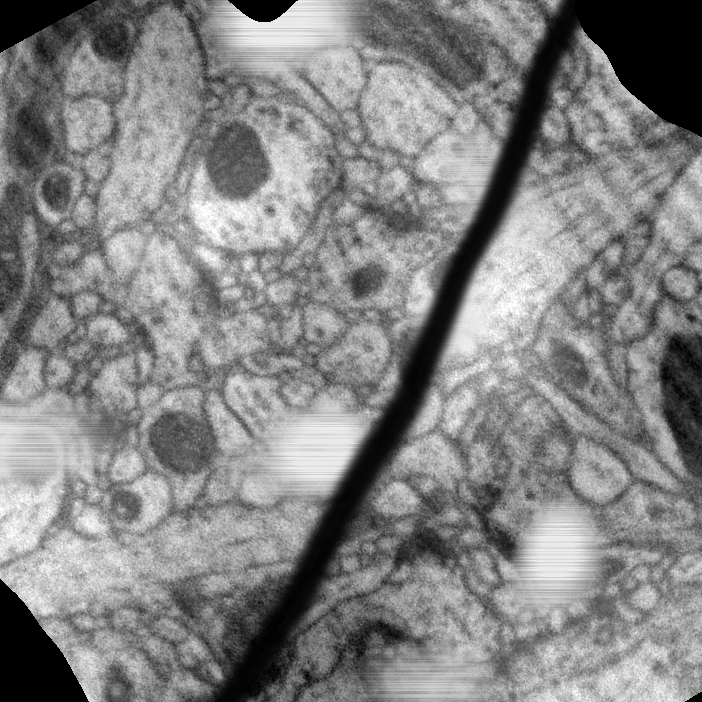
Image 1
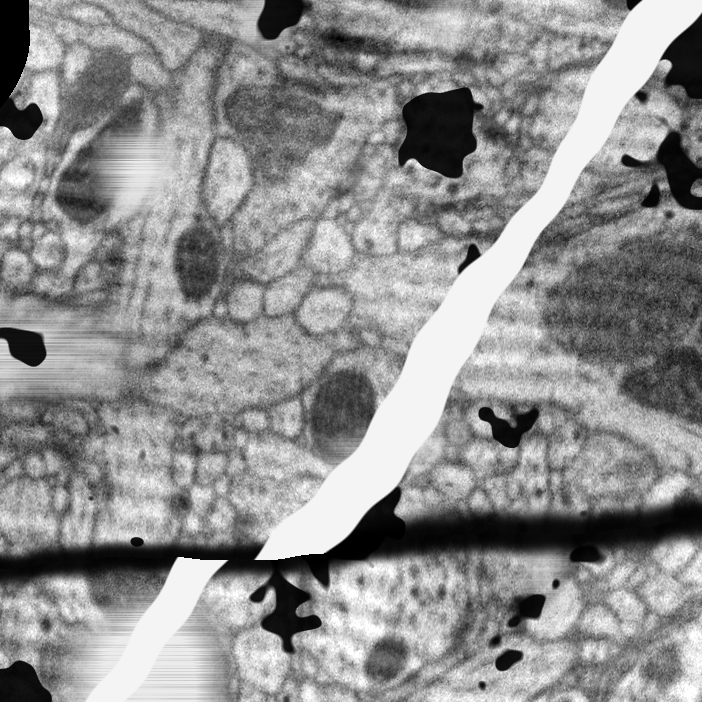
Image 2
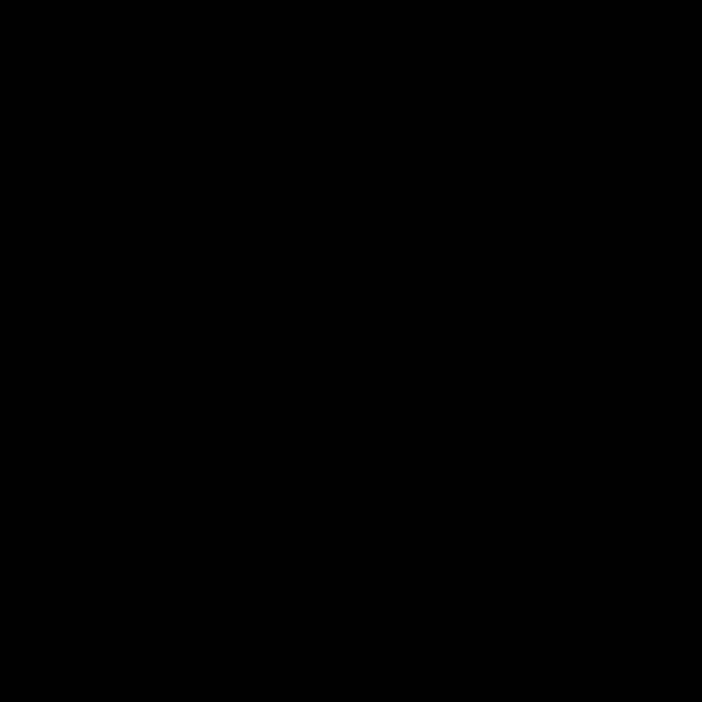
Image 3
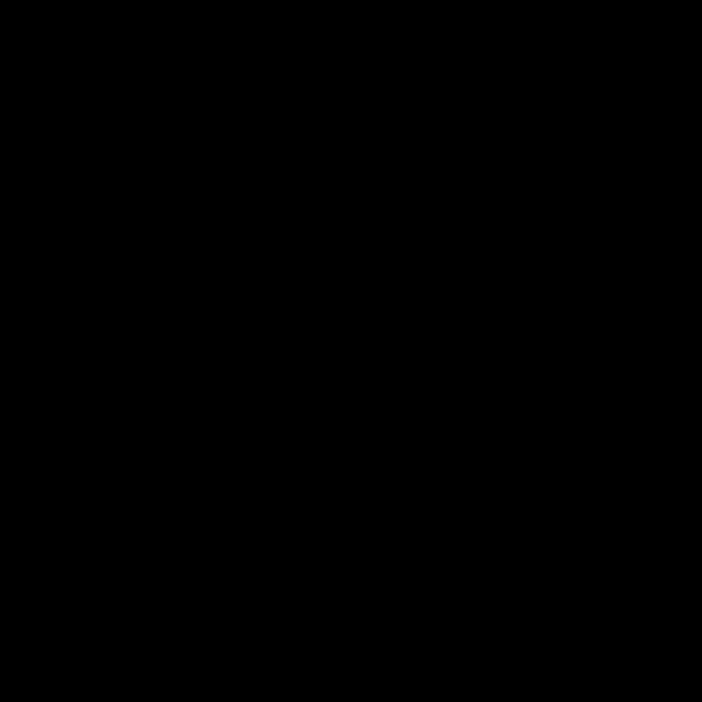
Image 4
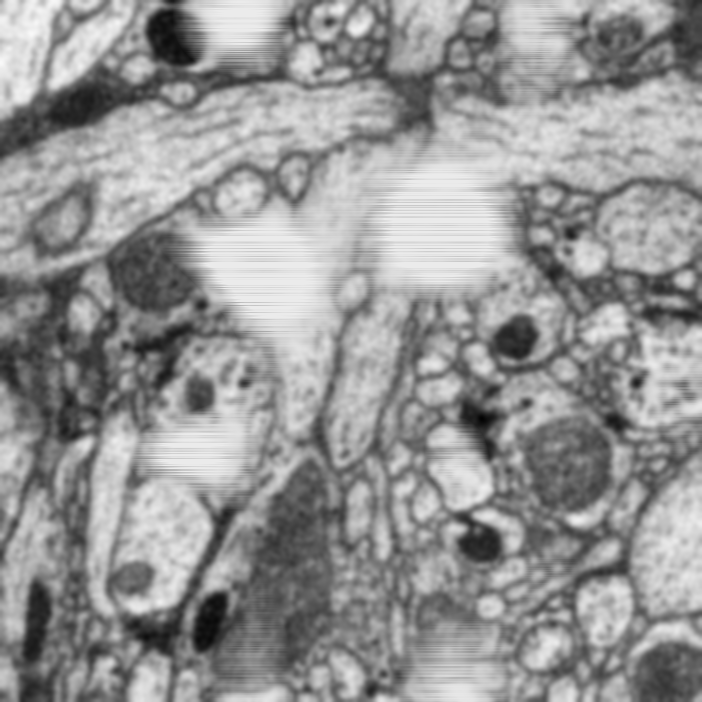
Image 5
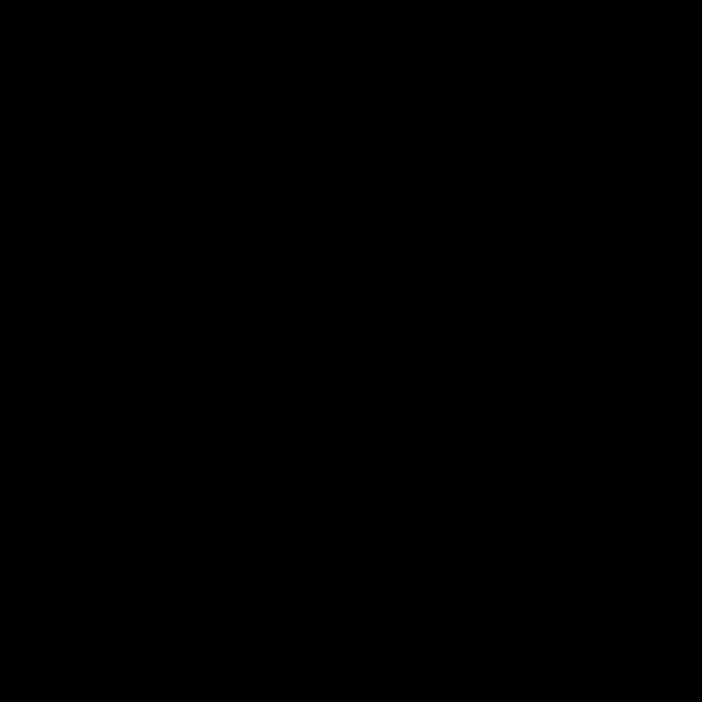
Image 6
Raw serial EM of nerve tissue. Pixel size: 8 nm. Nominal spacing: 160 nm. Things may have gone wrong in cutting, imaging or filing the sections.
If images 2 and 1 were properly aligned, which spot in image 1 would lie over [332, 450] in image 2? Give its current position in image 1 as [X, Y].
[410, 334]

